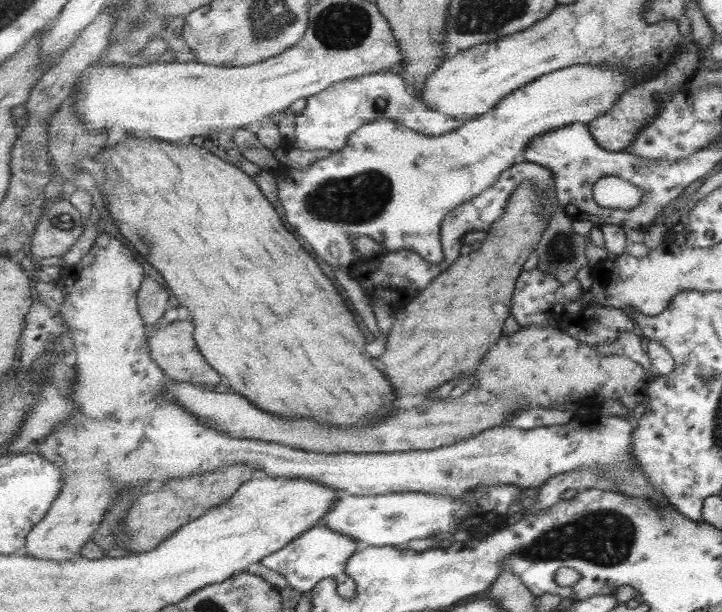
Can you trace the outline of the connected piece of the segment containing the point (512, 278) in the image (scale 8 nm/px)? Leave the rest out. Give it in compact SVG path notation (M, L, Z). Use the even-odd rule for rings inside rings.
M531 182L519 186L505 209L505 216L501 216L501 220L492 226L480 248L461 255L428 289L421 291L420 296L395 313L396 321L387 337L387 352L381 356L381 362L385 364L385 374L393 382L397 398L407 394L427 395L439 388L440 384L453 380L461 380L459 384L464 386L474 381L487 353L503 336L503 324L511 316L513 298L523 264L527 262L531 252L536 250L549 227L549 218L541 218L544 212L538 203L539 196Z

